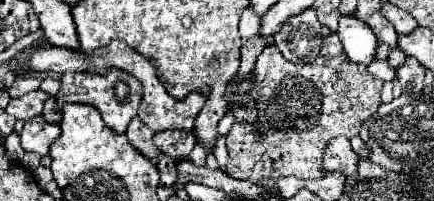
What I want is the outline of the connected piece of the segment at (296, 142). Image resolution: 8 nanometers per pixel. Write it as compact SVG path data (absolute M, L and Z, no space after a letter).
M338 34L324 38L316 60L308 64L286 60L274 44L264 48L256 62L256 84L252 90L258 98L256 106L262 134L254 134L252 126L244 122L234 122L226 136L228 176L248 182L280 176L296 176L302 180L322 178L320 166L326 144L334 136L358 136L360 126L382 104L382 84L366 66L348 62Z

